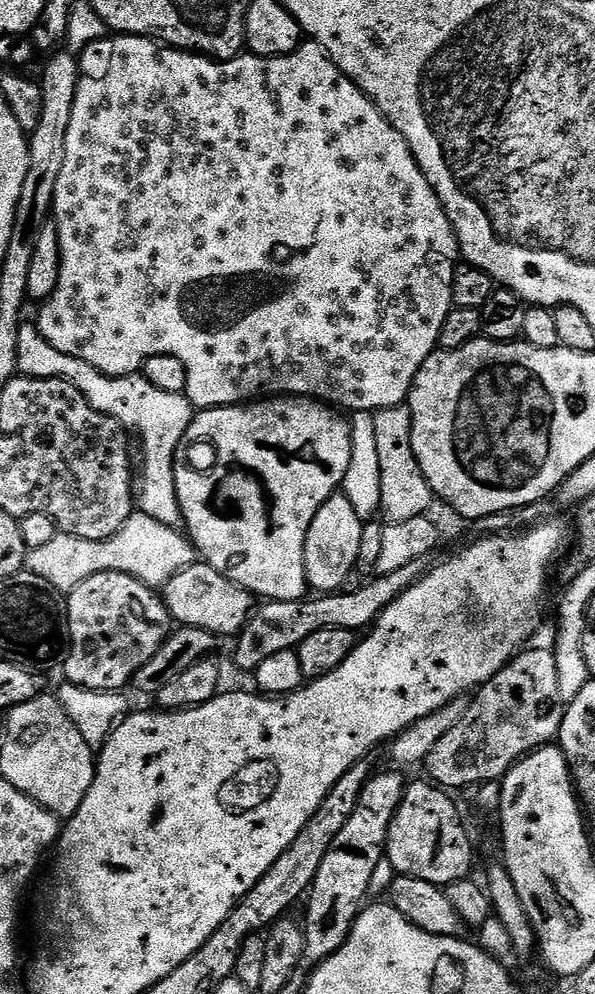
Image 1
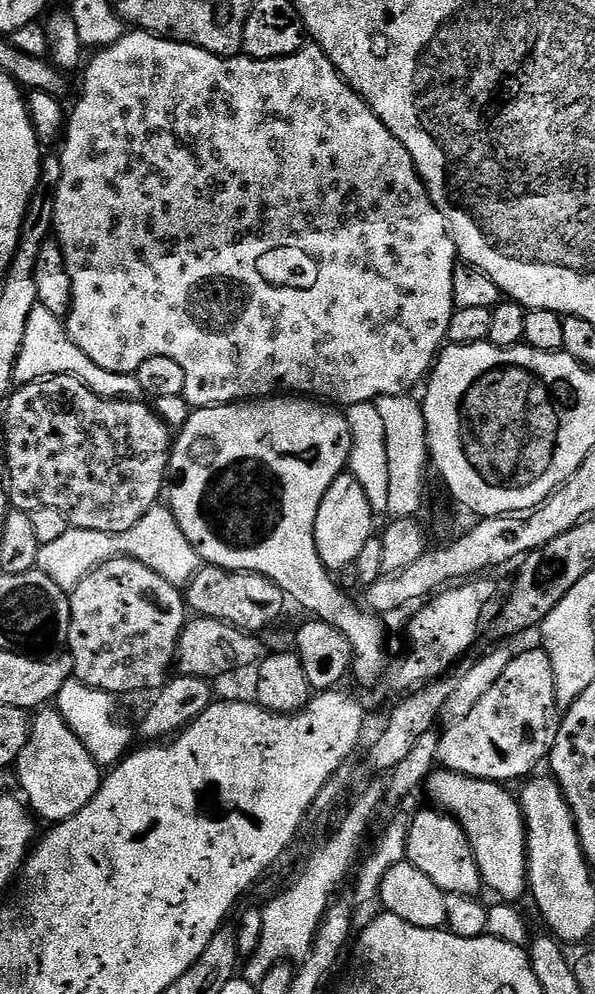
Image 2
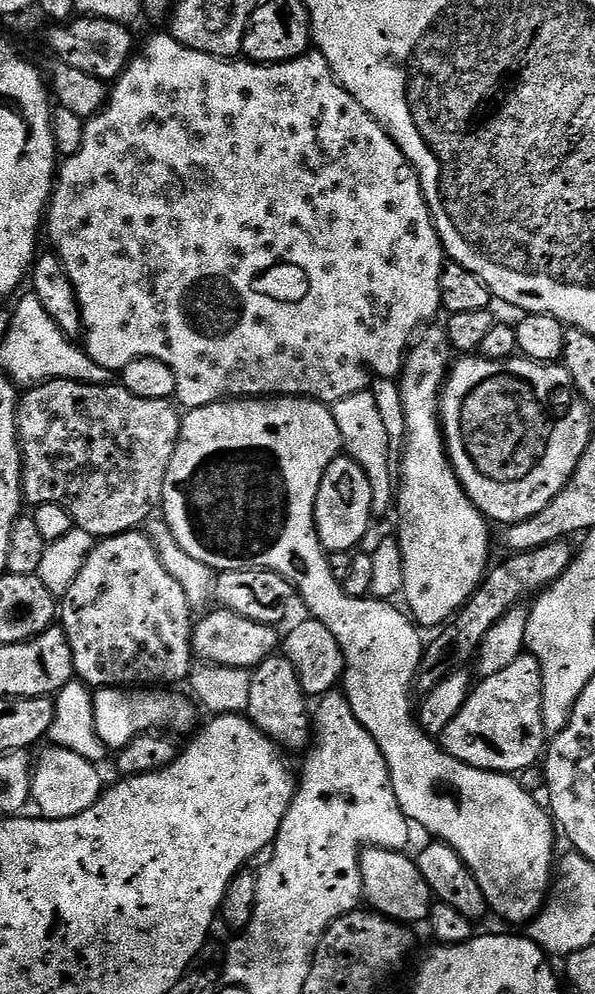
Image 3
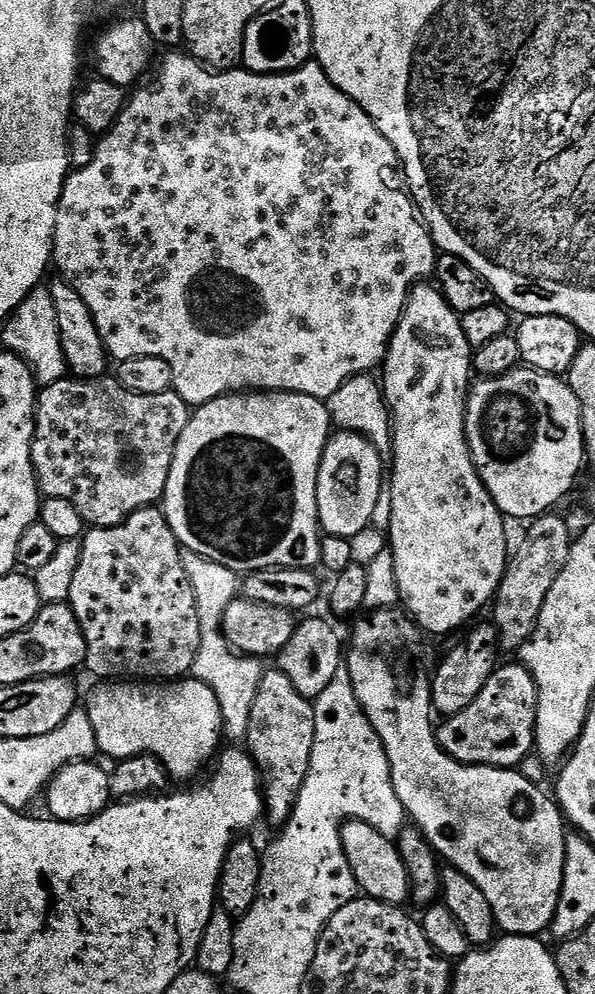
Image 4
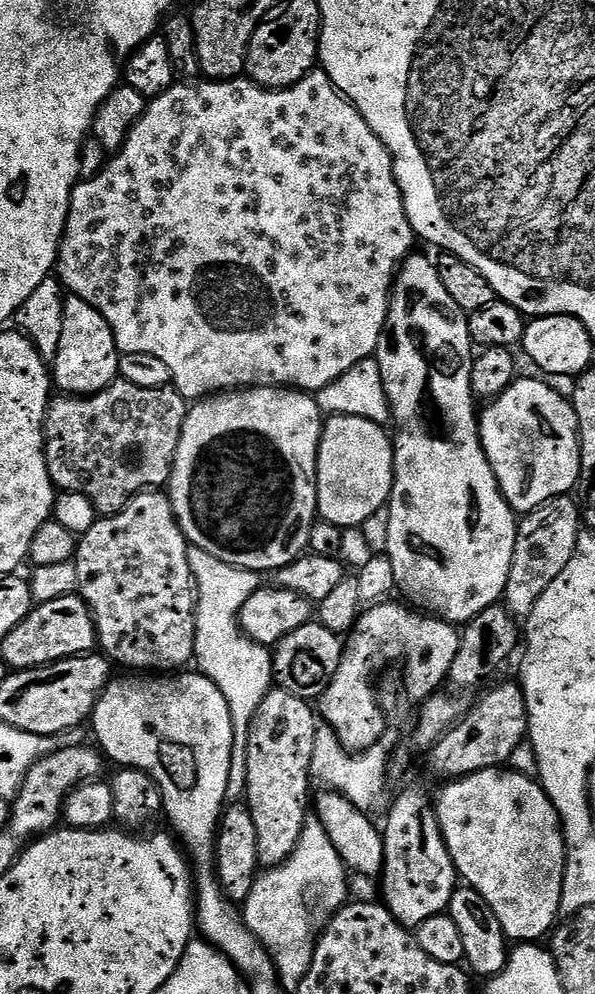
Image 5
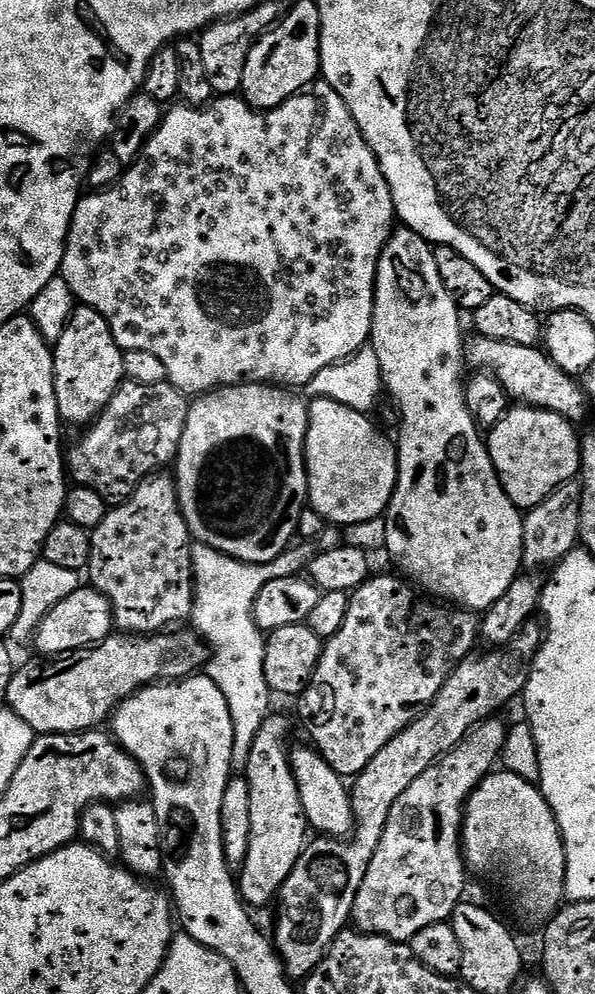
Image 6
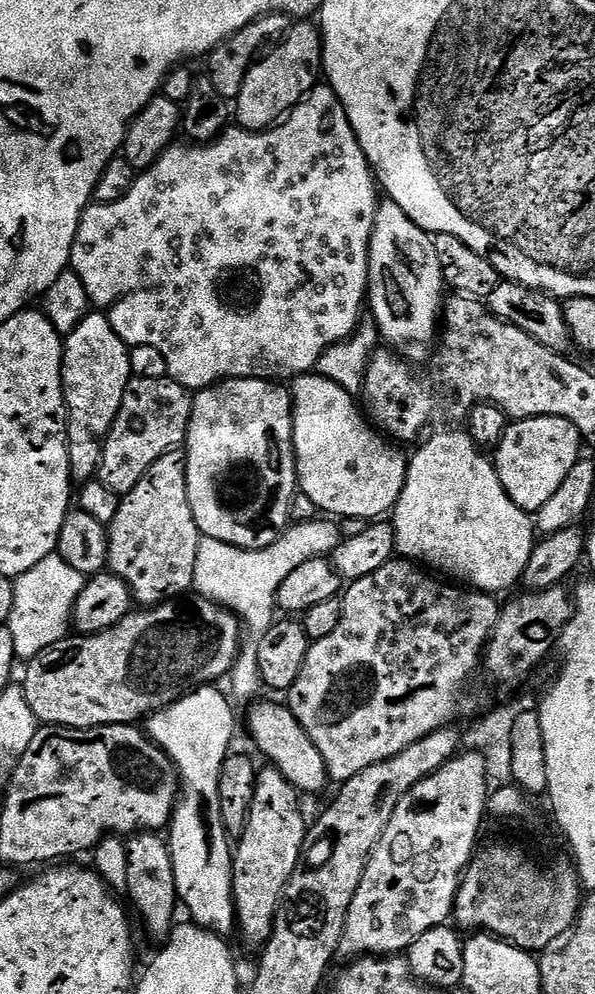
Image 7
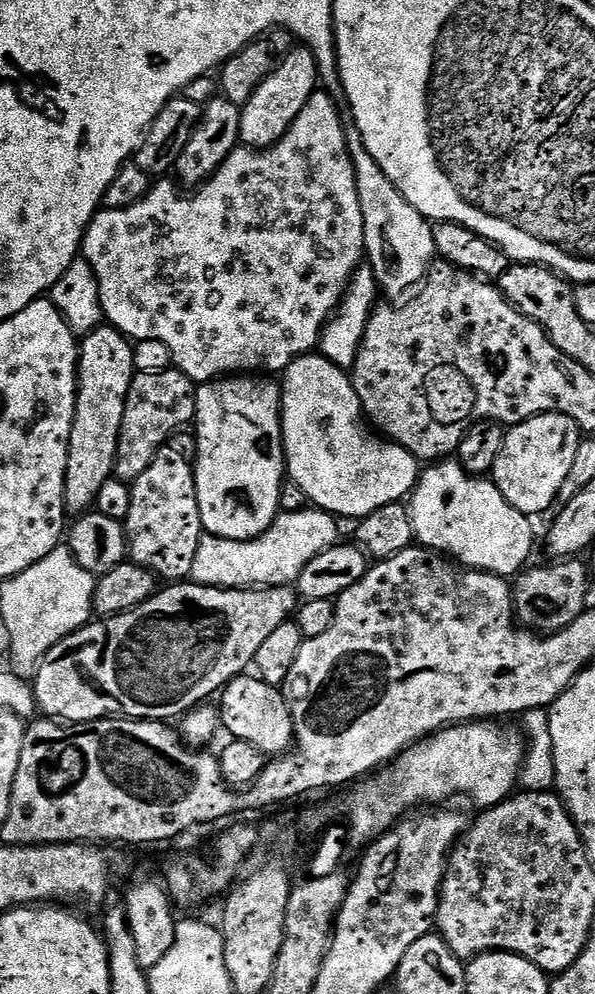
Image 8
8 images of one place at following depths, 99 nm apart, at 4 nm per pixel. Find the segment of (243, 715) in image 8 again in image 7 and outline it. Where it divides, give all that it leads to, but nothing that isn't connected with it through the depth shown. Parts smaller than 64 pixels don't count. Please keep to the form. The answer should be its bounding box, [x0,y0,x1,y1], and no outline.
[248,703,330,794]

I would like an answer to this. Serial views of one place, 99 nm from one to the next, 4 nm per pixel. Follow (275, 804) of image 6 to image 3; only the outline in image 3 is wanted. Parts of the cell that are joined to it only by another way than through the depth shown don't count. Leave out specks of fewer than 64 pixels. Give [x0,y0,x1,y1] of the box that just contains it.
[246,654,313,753]

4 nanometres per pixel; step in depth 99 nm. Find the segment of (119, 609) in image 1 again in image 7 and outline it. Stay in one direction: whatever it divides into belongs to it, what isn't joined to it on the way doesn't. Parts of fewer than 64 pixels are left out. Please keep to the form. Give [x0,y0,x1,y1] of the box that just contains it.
[106,450,202,605]

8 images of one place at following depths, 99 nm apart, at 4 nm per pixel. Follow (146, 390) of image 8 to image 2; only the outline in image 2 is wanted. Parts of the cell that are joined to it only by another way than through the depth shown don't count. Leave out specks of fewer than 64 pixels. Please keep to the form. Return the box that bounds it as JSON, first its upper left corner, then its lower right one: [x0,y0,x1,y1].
[4,376,173,534]

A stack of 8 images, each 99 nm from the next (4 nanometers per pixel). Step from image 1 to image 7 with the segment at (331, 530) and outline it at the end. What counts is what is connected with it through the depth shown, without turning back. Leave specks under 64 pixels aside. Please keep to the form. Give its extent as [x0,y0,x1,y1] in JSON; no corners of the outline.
[290,374,408,522]

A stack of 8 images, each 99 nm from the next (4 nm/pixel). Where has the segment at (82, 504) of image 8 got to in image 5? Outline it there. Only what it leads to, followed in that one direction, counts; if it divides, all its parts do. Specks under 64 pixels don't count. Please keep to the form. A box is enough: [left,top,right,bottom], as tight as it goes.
[50,295,122,396]

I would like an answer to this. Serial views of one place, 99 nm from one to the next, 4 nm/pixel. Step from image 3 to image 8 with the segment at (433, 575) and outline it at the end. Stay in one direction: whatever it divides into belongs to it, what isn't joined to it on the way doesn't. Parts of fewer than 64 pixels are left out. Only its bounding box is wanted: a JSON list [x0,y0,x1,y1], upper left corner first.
[344,120,533,578]

